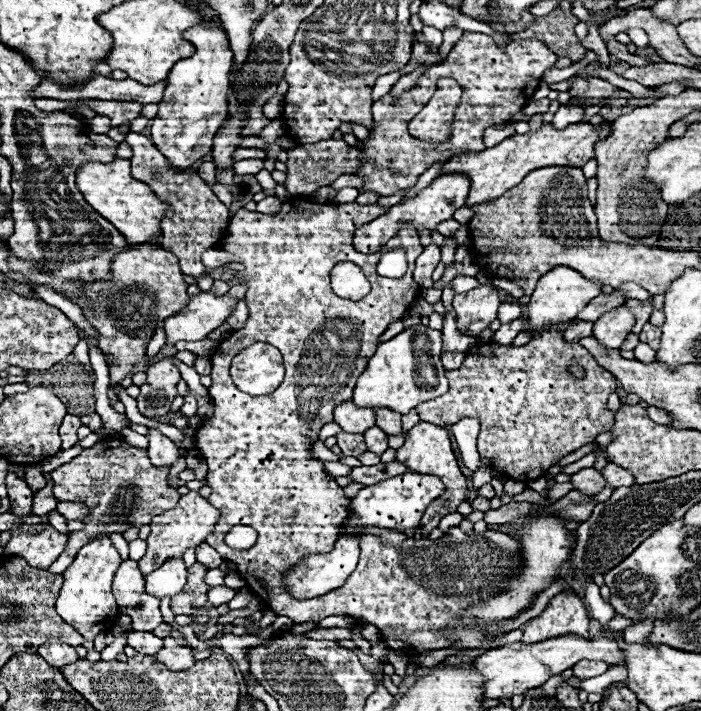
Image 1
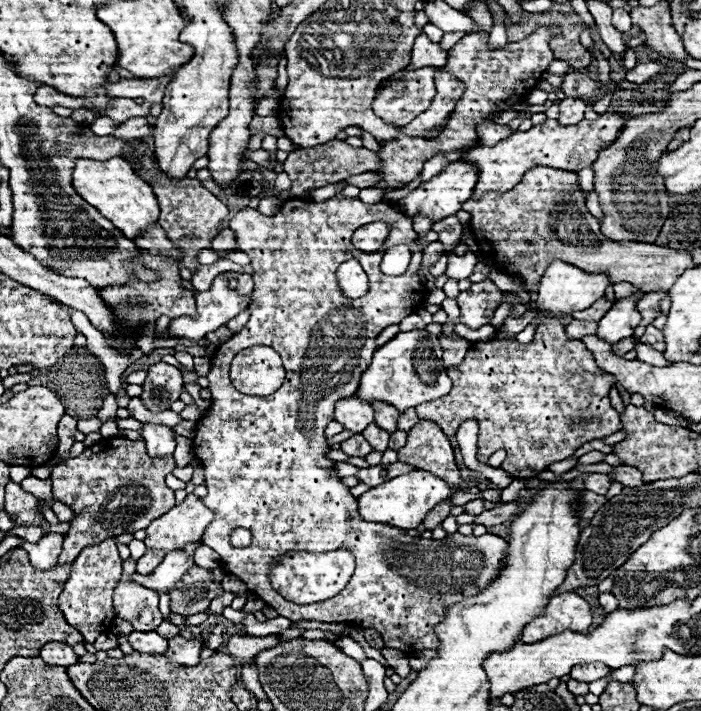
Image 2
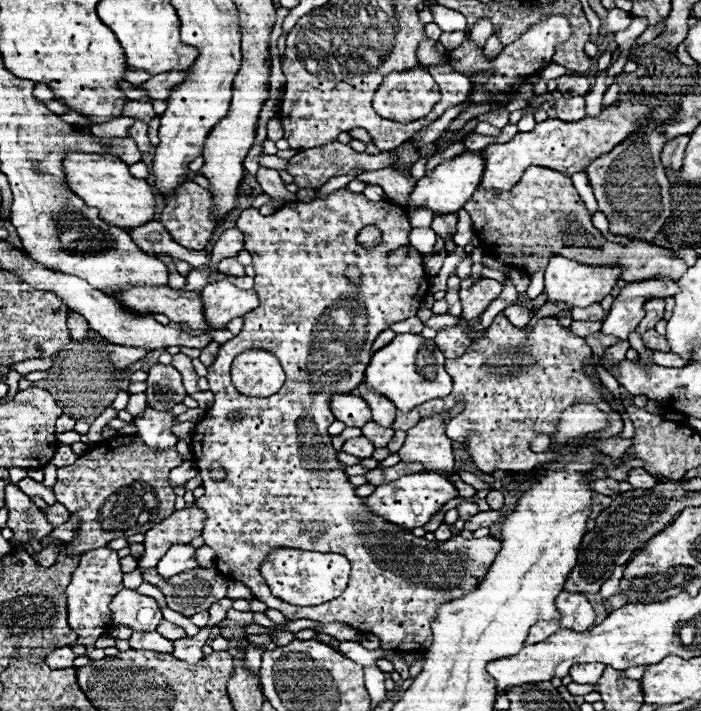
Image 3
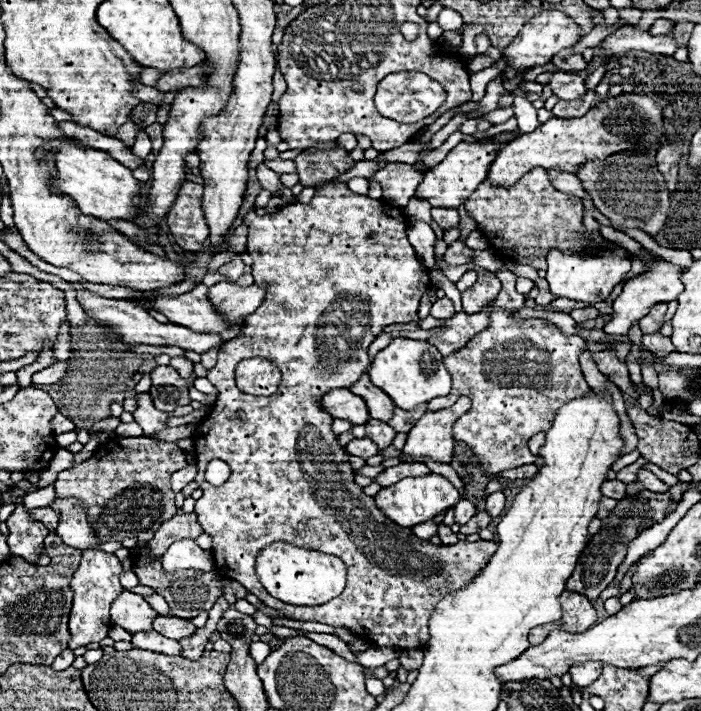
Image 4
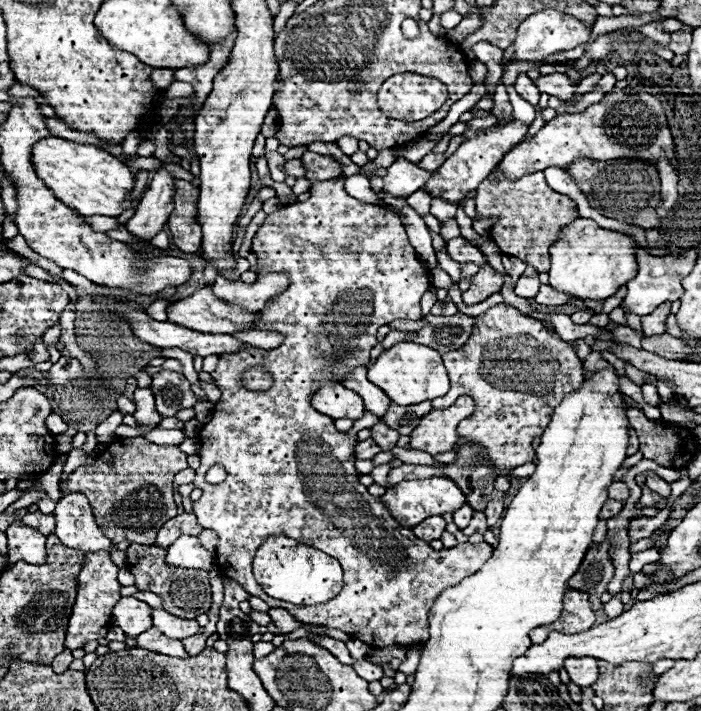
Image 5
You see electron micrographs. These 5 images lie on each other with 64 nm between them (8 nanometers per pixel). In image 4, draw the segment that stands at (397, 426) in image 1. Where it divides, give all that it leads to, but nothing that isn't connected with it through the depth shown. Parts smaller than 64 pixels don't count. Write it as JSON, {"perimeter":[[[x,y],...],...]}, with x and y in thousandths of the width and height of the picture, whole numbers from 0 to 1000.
{"perimeter":[[[516,526],[516,532],[499,543],[499,551],[508,551],[514,560],[522,563],[528,588],[542,591],[542,594],[553,594],[559,588],[559,579],[562,579],[559,563],[553,563],[553,557],[548,557],[548,551],[542,551],[542,546],[531,543],[522,526]]]}

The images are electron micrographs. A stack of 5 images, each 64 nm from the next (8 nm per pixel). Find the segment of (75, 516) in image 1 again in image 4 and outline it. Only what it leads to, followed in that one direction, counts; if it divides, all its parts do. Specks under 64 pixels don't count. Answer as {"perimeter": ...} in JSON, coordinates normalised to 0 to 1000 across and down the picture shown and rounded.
{"perimeter":[[[49,714],[46,729],[57,731],[60,737],[66,737],[66,743],[71,743],[71,745],[77,745],[83,740],[83,734],[86,734],[83,720],[74,717],[74,714]]]}

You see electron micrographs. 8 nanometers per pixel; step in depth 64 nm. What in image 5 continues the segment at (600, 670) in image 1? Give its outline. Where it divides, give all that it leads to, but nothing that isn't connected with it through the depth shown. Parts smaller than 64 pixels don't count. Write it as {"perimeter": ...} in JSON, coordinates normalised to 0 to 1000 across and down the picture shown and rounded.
{"perimeter":[[[816,925],[805,931],[805,940],[813,948],[813,956],[825,965],[845,965],[853,954],[853,937],[845,925]]]}

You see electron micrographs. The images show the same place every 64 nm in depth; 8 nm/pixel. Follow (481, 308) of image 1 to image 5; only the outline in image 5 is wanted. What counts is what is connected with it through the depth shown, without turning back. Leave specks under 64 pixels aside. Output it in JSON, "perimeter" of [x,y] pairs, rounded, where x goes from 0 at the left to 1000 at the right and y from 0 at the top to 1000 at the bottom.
{"perimeter":[[[688,374],[685,383],[673,391],[673,402],[659,411],[659,422],[665,430],[673,430],[673,428],[682,428],[682,425],[690,425],[696,416],[713,411],[716,405],[716,388],[702,377],[702,374]]]}

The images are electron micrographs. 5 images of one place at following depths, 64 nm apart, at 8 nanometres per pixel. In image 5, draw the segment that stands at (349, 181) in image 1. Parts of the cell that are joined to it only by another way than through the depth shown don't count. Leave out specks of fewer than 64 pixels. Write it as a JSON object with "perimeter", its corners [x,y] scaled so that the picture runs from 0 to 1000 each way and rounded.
{"perimeter":[[[568,222],[556,236],[551,236],[551,248],[545,248],[548,270],[562,278],[579,281],[585,273],[599,267],[605,253],[611,253],[613,248],[616,242],[602,239],[576,222]]]}

